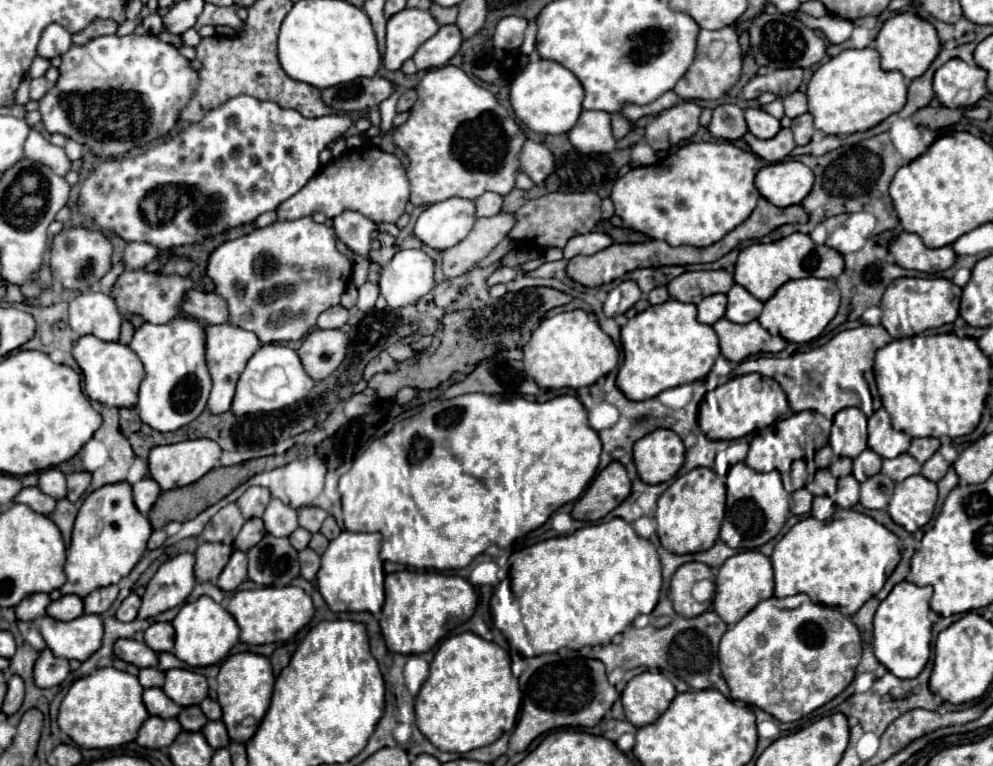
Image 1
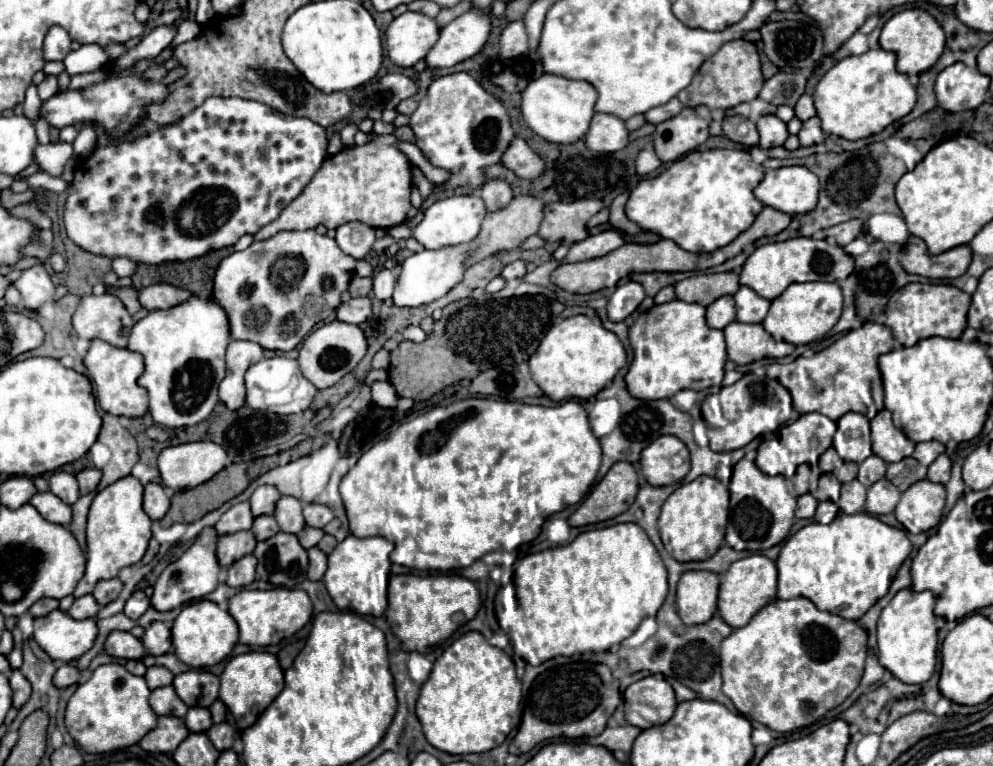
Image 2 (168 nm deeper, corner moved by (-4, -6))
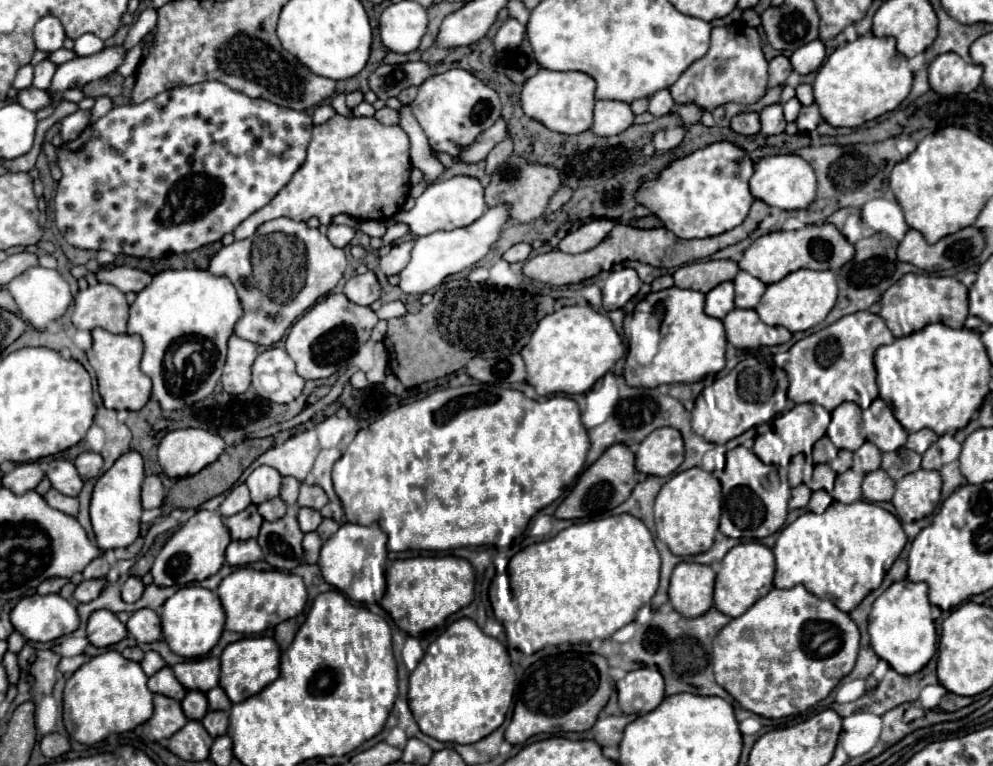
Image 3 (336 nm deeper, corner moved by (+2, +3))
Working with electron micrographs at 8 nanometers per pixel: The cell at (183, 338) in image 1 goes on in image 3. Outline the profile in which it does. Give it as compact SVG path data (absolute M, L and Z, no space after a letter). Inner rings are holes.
M166 270L152 278L152 284L138 292L136 302L130 306L128 334L140 334L144 342L142 372L152 380L152 398L158 400L162 410L182 410L190 404L212 394L220 380L222 366L226 360L226 342L234 332L236 320L242 316L242 306L238 302L236 290L228 278L216 278L208 270ZM188 336L208 338L216 346L216 360L204 368L204 374L196 380L186 380L178 368L166 362L166 352L170 346Z

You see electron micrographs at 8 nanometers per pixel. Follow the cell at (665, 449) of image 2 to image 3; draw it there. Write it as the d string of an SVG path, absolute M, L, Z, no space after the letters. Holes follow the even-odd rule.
M656 428L636 452L636 470L650 476L672 476L684 462L684 442L676 428Z

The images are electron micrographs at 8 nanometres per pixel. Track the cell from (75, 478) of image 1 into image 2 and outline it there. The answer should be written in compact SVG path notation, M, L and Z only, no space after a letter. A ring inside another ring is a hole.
M84 469L76 477L78 477L78 483L80 483L80 493L84 495L84 493L90 493L98 487L98 483L102 479L102 471L100 469Z

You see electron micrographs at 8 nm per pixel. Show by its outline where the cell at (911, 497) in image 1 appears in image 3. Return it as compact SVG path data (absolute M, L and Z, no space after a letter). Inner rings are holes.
M920 468L912 474L906 474L896 482L896 492L892 498L898 518L904 522L914 522L932 514L940 502L940 488L942 480L938 472Z

